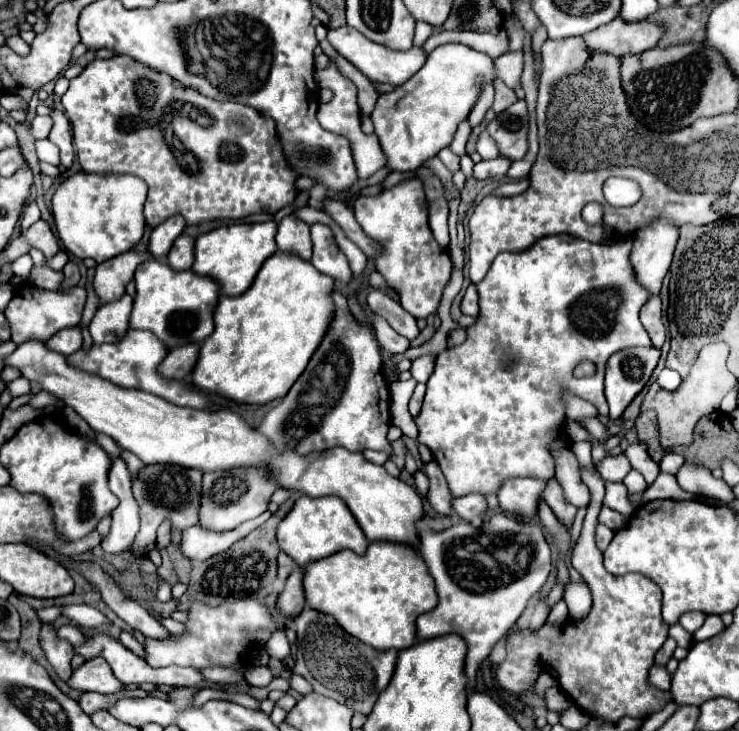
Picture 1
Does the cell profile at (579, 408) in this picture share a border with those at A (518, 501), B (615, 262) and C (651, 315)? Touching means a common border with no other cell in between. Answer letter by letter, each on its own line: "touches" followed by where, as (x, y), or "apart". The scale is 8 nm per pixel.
A: apart
B: touches (579, 397)
C: apart

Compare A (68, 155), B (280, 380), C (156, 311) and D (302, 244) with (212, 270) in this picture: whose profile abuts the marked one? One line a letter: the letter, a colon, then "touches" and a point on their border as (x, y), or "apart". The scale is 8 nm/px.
A: apart
B: touches (253, 280)
C: touches (209, 276)
D: touches (275, 237)

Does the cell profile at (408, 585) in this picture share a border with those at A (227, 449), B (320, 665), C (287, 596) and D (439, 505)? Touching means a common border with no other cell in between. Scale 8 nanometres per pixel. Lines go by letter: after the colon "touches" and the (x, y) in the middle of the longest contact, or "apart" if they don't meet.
A: touches (394, 542)
B: touches (349, 632)
C: touches (303, 587)
D: apart

